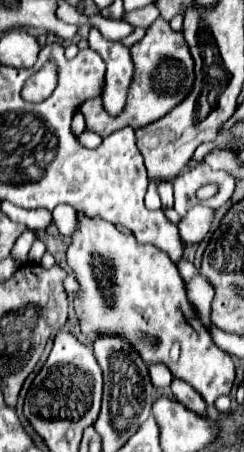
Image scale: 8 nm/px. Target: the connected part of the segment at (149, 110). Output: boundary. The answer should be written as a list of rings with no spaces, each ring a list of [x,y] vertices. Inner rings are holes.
[[[156,19],[148,29],[146,35],[130,47],[130,55],[134,61],[134,79],[130,85],[128,93],[128,105],[122,115],[110,117],[104,107],[100,97],[98,99],[86,99],[82,103],[80,111],[86,115],[86,129],[98,133],[100,137],[108,137],[110,133],[124,129],[124,127],[142,127],[146,123],[154,123],[160,117],[164,117],[172,107],[176,107],[192,89],[194,81],[194,61],[190,57],[188,45],[182,37],[182,33],[174,33],[170,25],[164,19]],[[166,63],[166,73],[154,73],[160,65]]]

